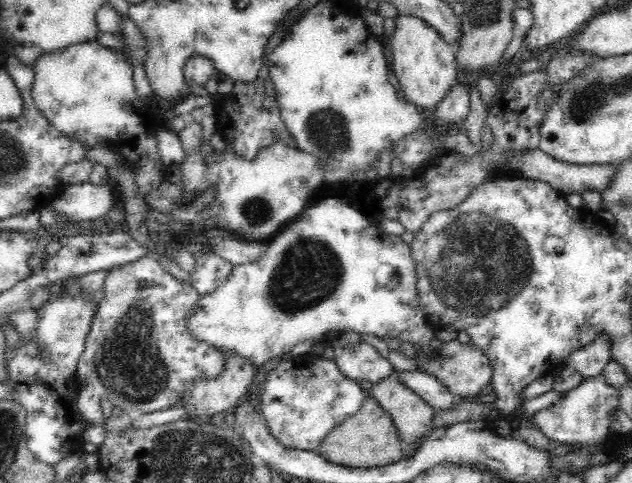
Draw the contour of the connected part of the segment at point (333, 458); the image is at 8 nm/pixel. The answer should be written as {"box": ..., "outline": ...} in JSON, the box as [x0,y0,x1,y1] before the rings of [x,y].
{"box":[318,395,402,467],"outline":[[[366,395],[366,399],[361,403],[360,409],[354,414],[350,414],[342,422],[338,422],[328,435],[321,441],[318,451],[324,459],[338,465],[346,467],[382,467],[397,462],[402,457],[402,444],[397,439],[396,426],[392,421],[392,416],[384,411],[378,401]]]}

